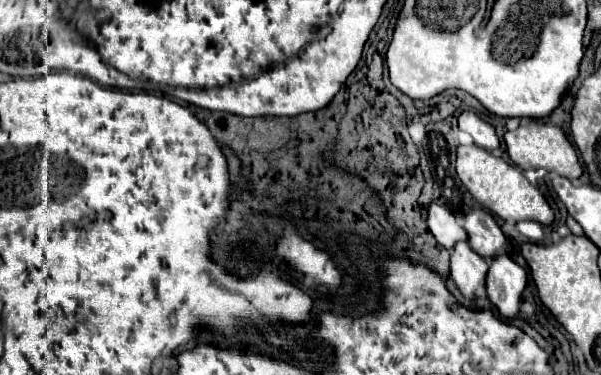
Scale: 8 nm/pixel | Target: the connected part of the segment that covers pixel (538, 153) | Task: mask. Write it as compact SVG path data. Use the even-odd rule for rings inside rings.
M529 123L525 127L519 127L515 131L509 131L505 133L505 143L507 143L507 149L509 149L509 157L511 161L521 167L523 171L527 169L547 169L547 171L553 171L561 177L567 177L571 181L579 179L583 175L583 167L579 163L579 157L577 157L577 151L573 149L573 145L569 143L569 139L565 137L563 129L561 127L555 127L555 125L539 125L539 123Z

